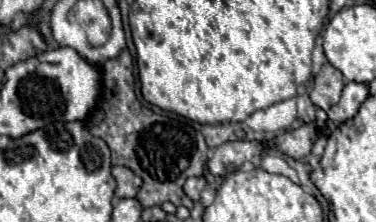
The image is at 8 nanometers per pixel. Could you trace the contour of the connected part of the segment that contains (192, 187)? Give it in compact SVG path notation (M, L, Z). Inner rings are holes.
M190 177L186 183L184 183L184 191L186 191L186 195L192 199L192 201L198 201L200 199L200 191L204 189L208 185L208 181L206 181L206 177Z

